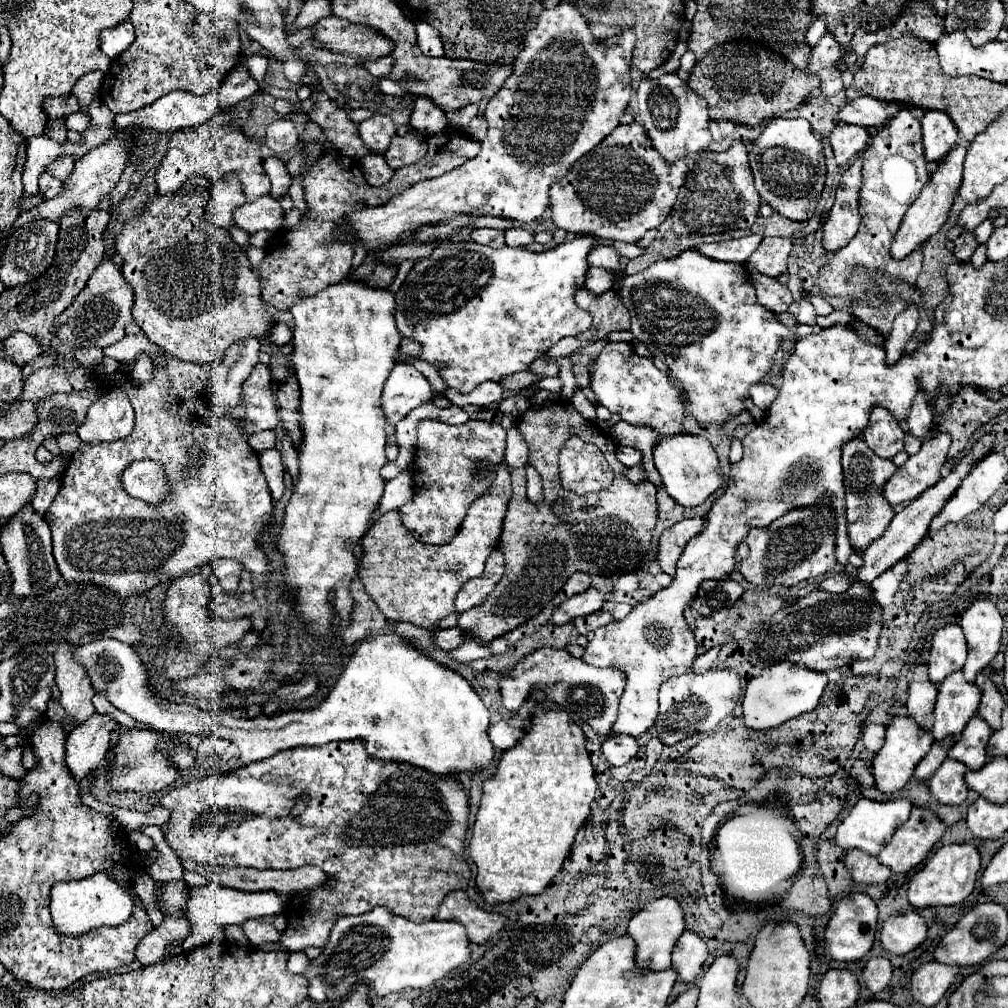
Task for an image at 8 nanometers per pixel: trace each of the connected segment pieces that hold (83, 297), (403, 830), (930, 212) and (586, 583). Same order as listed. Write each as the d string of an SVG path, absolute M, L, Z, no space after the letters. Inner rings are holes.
M103 260L87 280L85 288L75 296L67 312L61 312L53 324L55 338L67 348L107 348L125 336L125 326L133 320L133 288L125 282L119 268L111 260Z
M361 739L329 742L325 746L299 746L299 748L283 750L267 760L251 762L233 774L209 776L205 780L185 784L181 790L175 788L161 798L161 806L167 806L173 810L171 820L169 820L169 830L165 832L165 840L181 860L195 860L197 864L203 864L203 866L225 866L225 868L251 866L251 868L267 868L267 870L295 870L295 868L311 864L311 866L321 868L327 878L335 880L335 884L331 888L327 888L327 884L321 884L319 888L291 896L287 903L287 916L291 920L289 920L287 930L281 934L281 944L291 952L305 950L307 946L323 948L327 938L329 938L329 930L333 928L333 924L337 922L339 916L365 914L367 910L371 910L375 906L385 906L393 914L405 916L413 922L427 922L435 916L435 910L439 908L439 904L443 902L447 892L467 890L469 880L471 880L471 870L463 858L463 840L467 834L467 816L469 816L469 804L467 804L467 794L463 790L463 784L455 782L455 778L441 780L441 778L435 778L433 774L429 776L425 770L409 766L409 764L395 764L395 762L377 760L377 758L367 754L364 741ZM303 792L307 792L307 800L309 800L307 806L309 808L305 812L301 812L299 816L291 816L291 804L295 804L295 796L303 796Z
M957 146L953 148L945 162L939 164L939 170L931 176L931 180L927 182L927 186L923 188L923 192L919 194L919 198L909 206L905 218L903 218L903 224L899 228L899 232L895 234L895 240L891 244L891 258L893 260L903 260L907 258L915 248L923 246L933 234L937 234L937 230L945 224L947 216L949 216L949 210L953 206L953 200L957 196L957 190L959 190L959 184L961 184L961 174L963 174L963 160L965 160L965 152L967 148L965 146Z
M575 572L575 576L571 576L571 580L567 580L567 584L563 586L563 592L557 594L555 604L561 604L579 592L585 592L589 586L591 586L591 576L587 576L583 572Z

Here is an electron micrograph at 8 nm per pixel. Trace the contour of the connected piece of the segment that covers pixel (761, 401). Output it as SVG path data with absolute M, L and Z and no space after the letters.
M755 384L755 386L751 386L751 392L753 394L749 394L749 398L753 400L753 404L757 406L757 408L761 408L761 410L767 410L769 406L771 406L771 402L775 400L775 394L777 394L777 388L775 386L771 386L771 384Z

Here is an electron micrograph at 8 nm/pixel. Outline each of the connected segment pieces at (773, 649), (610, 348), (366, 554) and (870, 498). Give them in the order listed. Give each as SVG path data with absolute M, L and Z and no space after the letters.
M853 584L845 594L811 592L791 606L781 608L759 632L759 640L749 650L749 662L757 668L769 668L779 660L789 660L817 672L841 668L855 658L871 658L877 650L881 632L881 606L875 604L873 592L865 584Z
M627 342L605 344L591 370L591 390L601 406L605 406L611 414L619 414L629 424L647 424L661 436L673 436L683 430L685 402L677 382L655 368L649 358L637 356L633 346Z
M505 462L499 464L493 484L483 496L479 496L457 536L443 546L431 546L417 542L407 528L403 528L397 510L391 510L379 518L379 522L363 538L363 568L359 580L375 600L387 620L411 622L421 628L437 628L437 622L455 612L455 596L461 586L483 574L485 560L491 550L497 548L507 504L511 500L511 470Z
M855 438L843 446L843 476L845 476L845 492L847 492L847 530L851 538L851 546L855 550L865 550L873 540L883 536L885 528L893 518L893 508L883 500L881 488L891 478L897 466L891 460L879 458L863 438Z

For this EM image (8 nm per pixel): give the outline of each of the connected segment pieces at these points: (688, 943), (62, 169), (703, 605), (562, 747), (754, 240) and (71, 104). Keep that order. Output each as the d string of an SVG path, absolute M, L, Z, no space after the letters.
M685 930L673 950L673 968L679 972L679 978L685 982L693 982L695 976L701 972L705 960L707 944L699 938L697 932Z
M63 156L63 158L57 158L51 166L49 166L49 172L59 178L59 180L67 180L67 176L71 174L71 168L75 166L73 162L73 156Z
M731 578L705 580L693 600L693 608L701 616L711 616L715 610L733 606L743 594L743 586Z
M537 708L525 738L503 752L497 774L483 784L483 798L469 842L469 854L477 864L475 886L483 900L487 904L507 904L519 896L541 894L561 870L579 828L589 820L595 792L595 770L585 750L581 726L577 726L567 712L545 712Z
M751 234L743 236L739 240L725 240L717 244L703 244L697 250L705 256L711 256L713 260L727 260L727 262L745 262L761 244L765 236L763 234Z
M71 94L71 96L61 96L61 98L47 98L43 102L43 112L49 116L49 118L65 118L67 114L73 114L73 112L79 112L81 110L81 104L79 100Z

